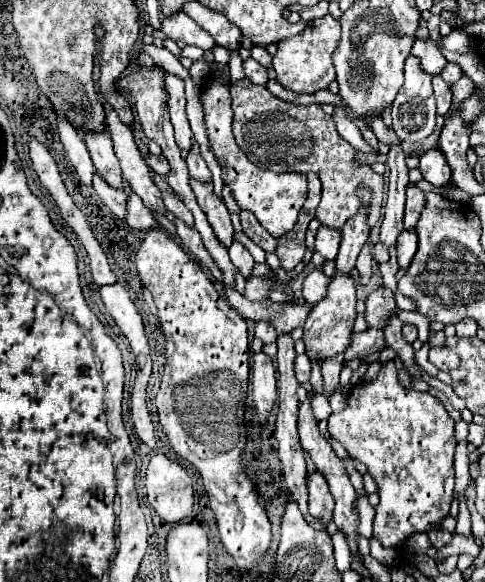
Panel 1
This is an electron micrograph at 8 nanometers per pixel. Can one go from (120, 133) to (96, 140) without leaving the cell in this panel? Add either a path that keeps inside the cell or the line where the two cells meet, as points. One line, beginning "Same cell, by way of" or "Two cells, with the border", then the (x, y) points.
Two cells, with the border (106, 128), (108, 129), (108, 132), (111, 134), (115, 155), (119, 160), (124, 180)

